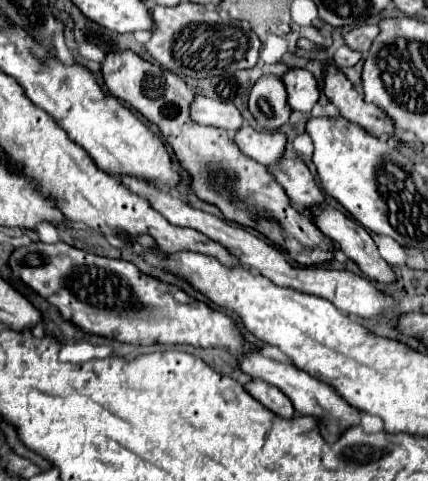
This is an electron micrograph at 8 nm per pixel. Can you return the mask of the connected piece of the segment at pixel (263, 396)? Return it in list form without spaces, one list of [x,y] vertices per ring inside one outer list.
[[[253,380],[253,382],[245,384],[245,388],[247,388],[249,394],[257,396],[257,400],[265,408],[269,408],[271,412],[277,412],[277,416],[285,416],[287,420],[289,420],[289,416],[295,416],[293,404],[289,402],[289,398],[279,388],[271,386],[271,384],[265,384],[261,380]]]

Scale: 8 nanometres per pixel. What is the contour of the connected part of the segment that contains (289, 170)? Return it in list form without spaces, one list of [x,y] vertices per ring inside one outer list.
[[[283,156],[281,162],[277,160],[277,164],[269,164],[267,170],[285,188],[287,196],[291,198],[297,210],[309,208],[311,204],[323,204],[321,188],[317,186],[313,174],[309,172],[303,160],[293,160]]]

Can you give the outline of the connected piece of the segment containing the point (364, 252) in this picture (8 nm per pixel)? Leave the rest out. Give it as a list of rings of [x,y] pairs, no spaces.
[[[321,208],[317,212],[309,212],[311,220],[317,224],[317,228],[337,246],[359,264],[363,274],[377,282],[393,282],[395,274],[391,266],[379,256],[375,242],[371,240],[369,232],[353,218],[343,214],[337,208]]]

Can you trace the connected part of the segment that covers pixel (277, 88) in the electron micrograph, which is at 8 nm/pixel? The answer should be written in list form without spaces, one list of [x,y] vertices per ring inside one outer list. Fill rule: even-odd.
[[[261,76],[255,82],[249,96],[249,112],[269,132],[287,124],[287,92],[279,76]]]

